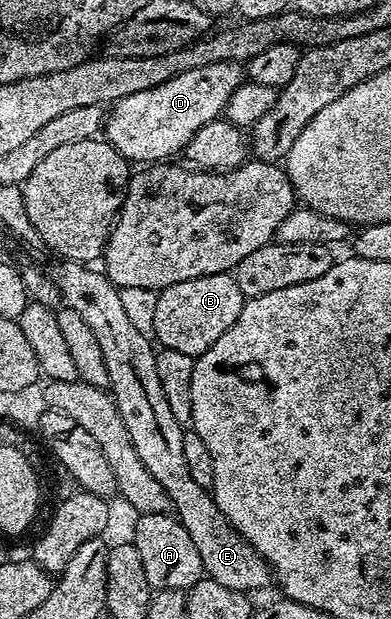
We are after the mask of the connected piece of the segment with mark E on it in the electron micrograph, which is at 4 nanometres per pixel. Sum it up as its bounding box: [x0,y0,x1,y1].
[53,260,273,592]

